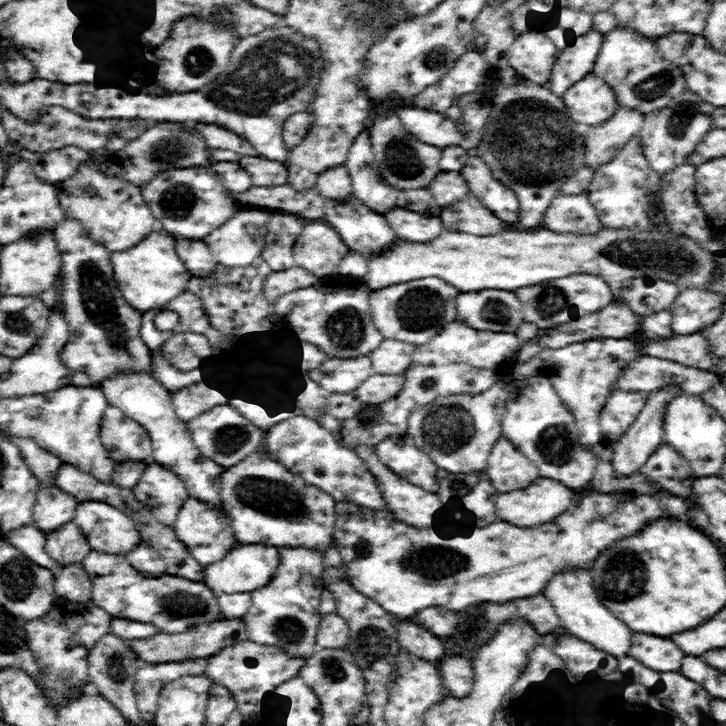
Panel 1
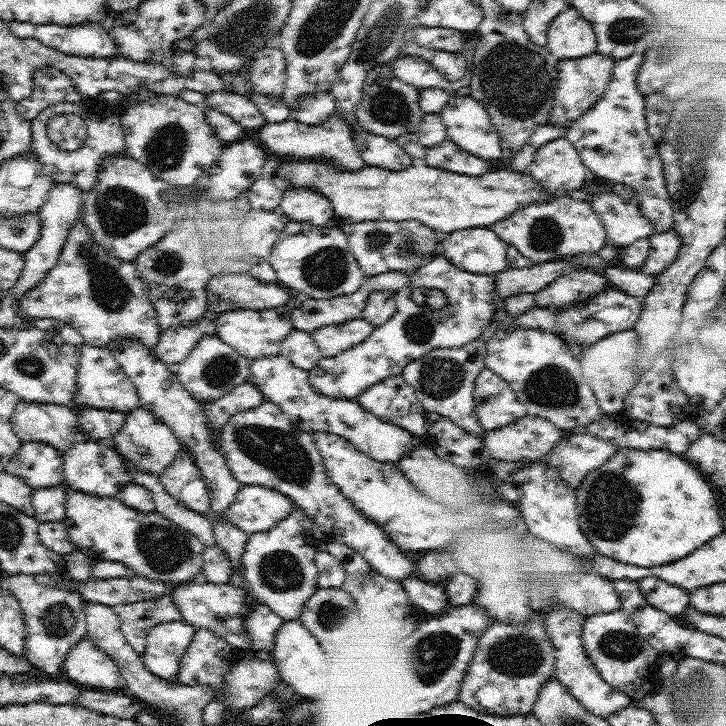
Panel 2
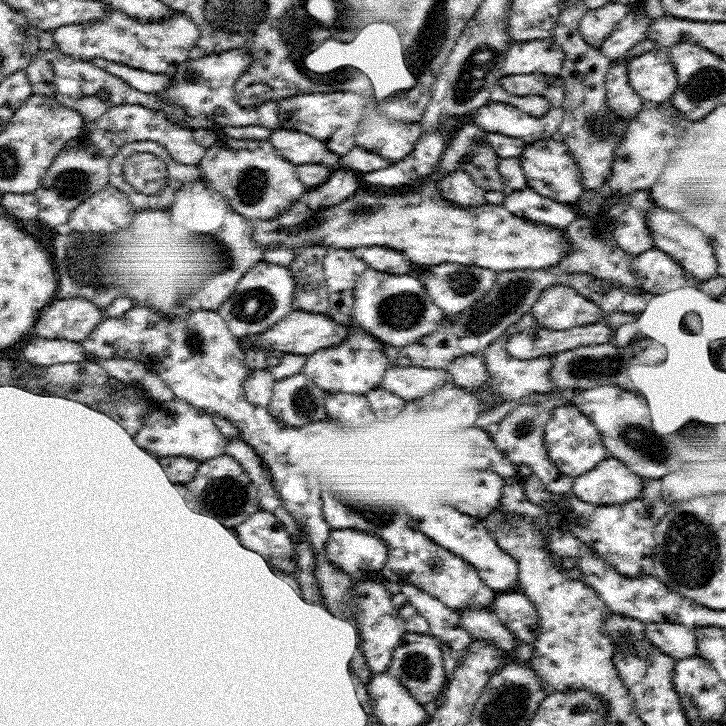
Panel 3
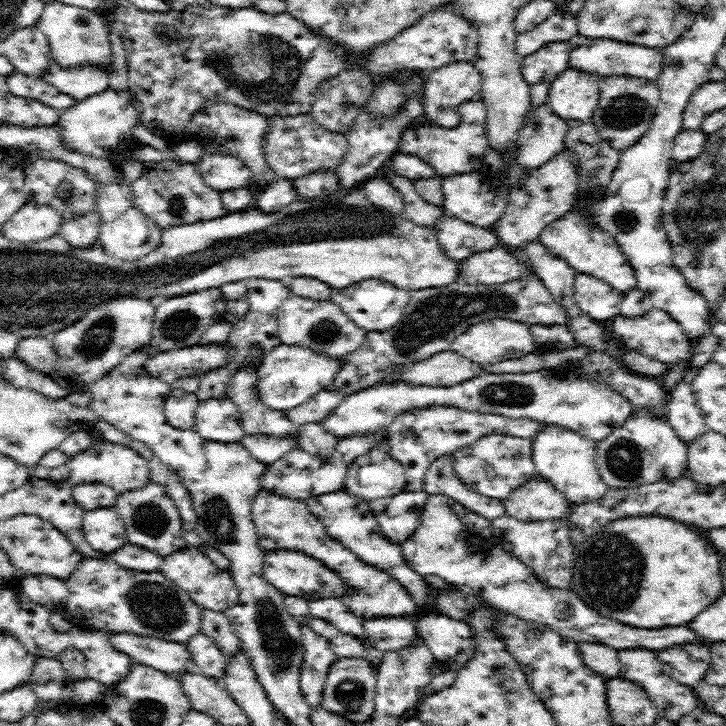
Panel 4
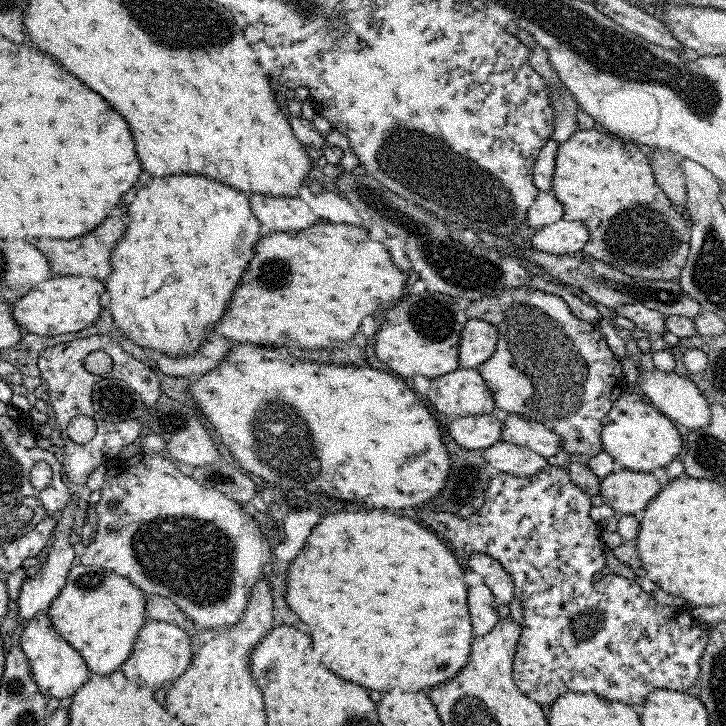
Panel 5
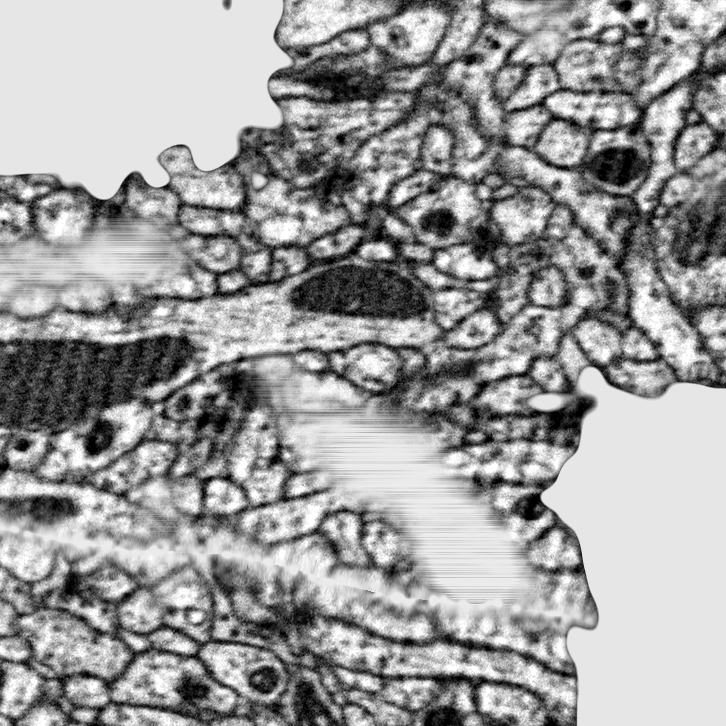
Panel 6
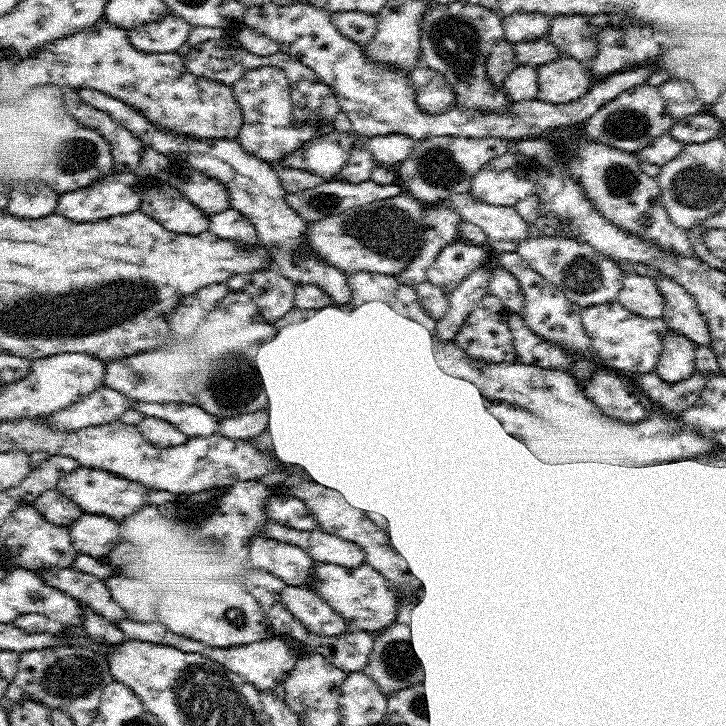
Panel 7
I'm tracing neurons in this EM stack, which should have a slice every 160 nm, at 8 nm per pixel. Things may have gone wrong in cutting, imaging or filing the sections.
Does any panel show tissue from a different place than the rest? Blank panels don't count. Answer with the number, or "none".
5

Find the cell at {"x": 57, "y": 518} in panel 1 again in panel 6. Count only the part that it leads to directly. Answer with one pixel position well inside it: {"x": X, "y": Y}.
{"x": 59, "y": 639}

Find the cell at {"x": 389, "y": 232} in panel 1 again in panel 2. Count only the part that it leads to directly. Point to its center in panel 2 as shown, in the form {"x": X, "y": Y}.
{"x": 333, "y": 141}

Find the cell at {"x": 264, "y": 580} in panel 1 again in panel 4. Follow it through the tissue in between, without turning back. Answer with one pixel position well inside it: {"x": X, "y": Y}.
{"x": 293, "y": 574}

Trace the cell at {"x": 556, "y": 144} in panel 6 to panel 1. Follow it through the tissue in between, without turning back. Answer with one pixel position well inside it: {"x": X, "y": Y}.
{"x": 591, "y": 102}

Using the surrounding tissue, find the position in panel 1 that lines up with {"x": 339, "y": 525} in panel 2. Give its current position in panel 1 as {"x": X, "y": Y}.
{"x": 347, "y": 587}

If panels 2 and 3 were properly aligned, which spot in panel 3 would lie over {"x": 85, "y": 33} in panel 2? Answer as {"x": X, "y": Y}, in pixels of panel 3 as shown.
{"x": 172, "y": 72}

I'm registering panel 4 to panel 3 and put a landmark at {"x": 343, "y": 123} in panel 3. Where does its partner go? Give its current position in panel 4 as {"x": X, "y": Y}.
{"x": 271, "y": 143}

